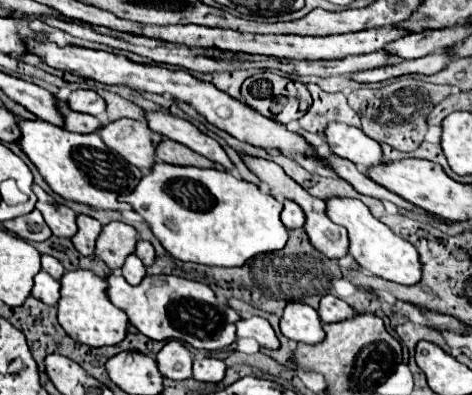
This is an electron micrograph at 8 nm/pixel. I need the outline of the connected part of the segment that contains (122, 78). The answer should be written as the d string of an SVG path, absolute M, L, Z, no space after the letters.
M39 35L25 39L25 51L31 55L37 55L41 61L45 61L53 69L69 71L69 73L75 73L85 79L93 79L93 81L107 83L107 85L123 85L125 83L133 89L143 89L149 93L161 93L161 95L167 93L177 101L185 101L185 103L193 105L197 109L197 113L201 113L211 125L227 131L229 135L233 135L239 141L245 141L245 143L251 143L251 145L263 147L263 149L281 149L283 155L293 157L309 173L315 173L315 169L325 169L325 165L321 165L321 161L305 161L305 157L297 157L297 153L305 153L305 149L315 153L315 149L301 135L287 131L287 127L277 125L277 121L269 121L267 117L253 113L253 109L245 107L243 101L231 99L227 93L219 91L215 85L203 83L203 81L191 77L187 71L169 71L169 69L163 69L157 65L155 67L139 65L139 63L133 63L121 55L113 55L113 53L105 53L105 51L91 51L91 49L75 47L75 45L61 47L61 45L51 43L47 37L39 37Z

